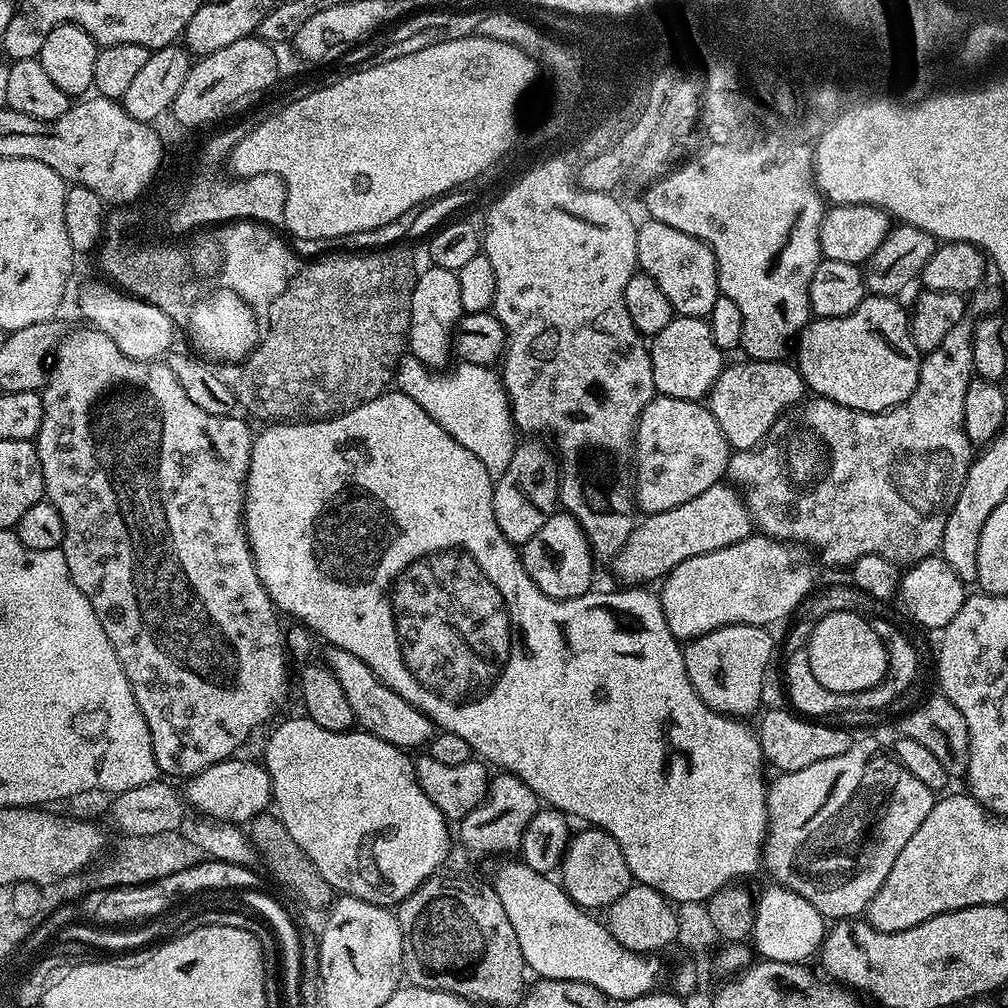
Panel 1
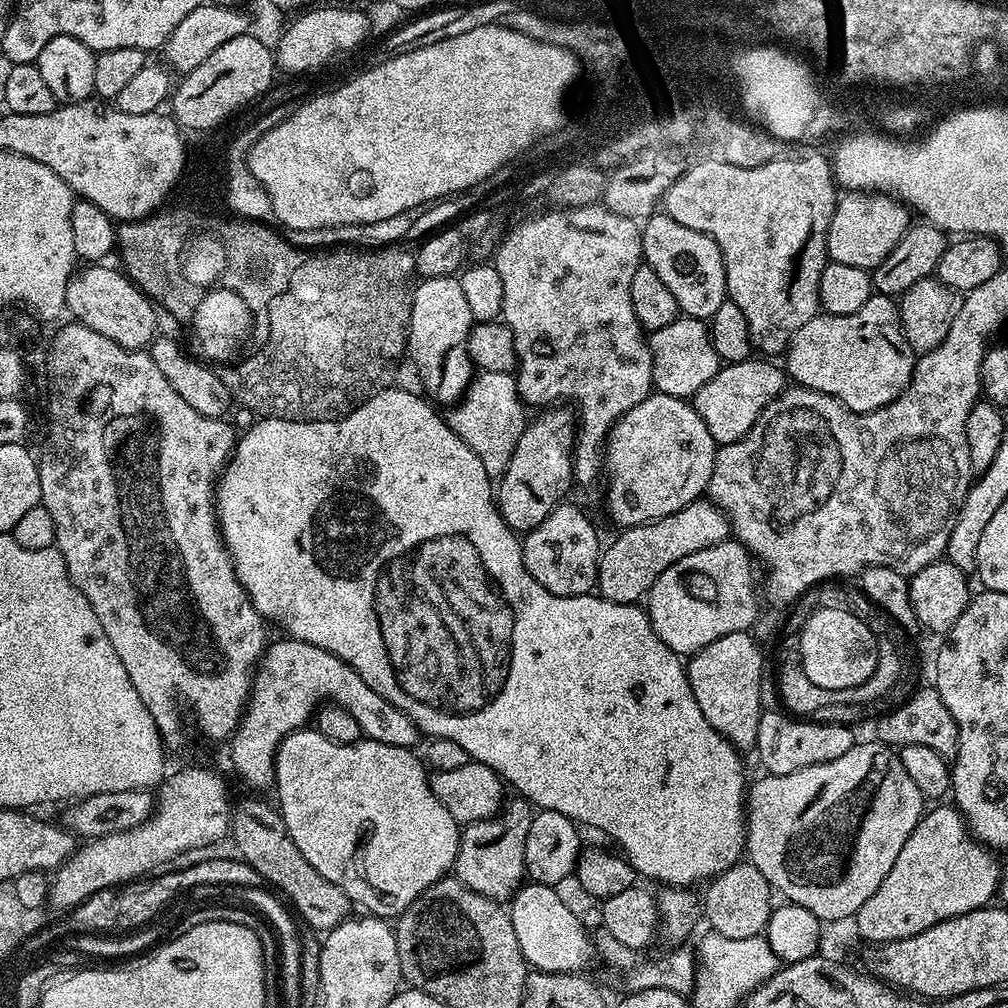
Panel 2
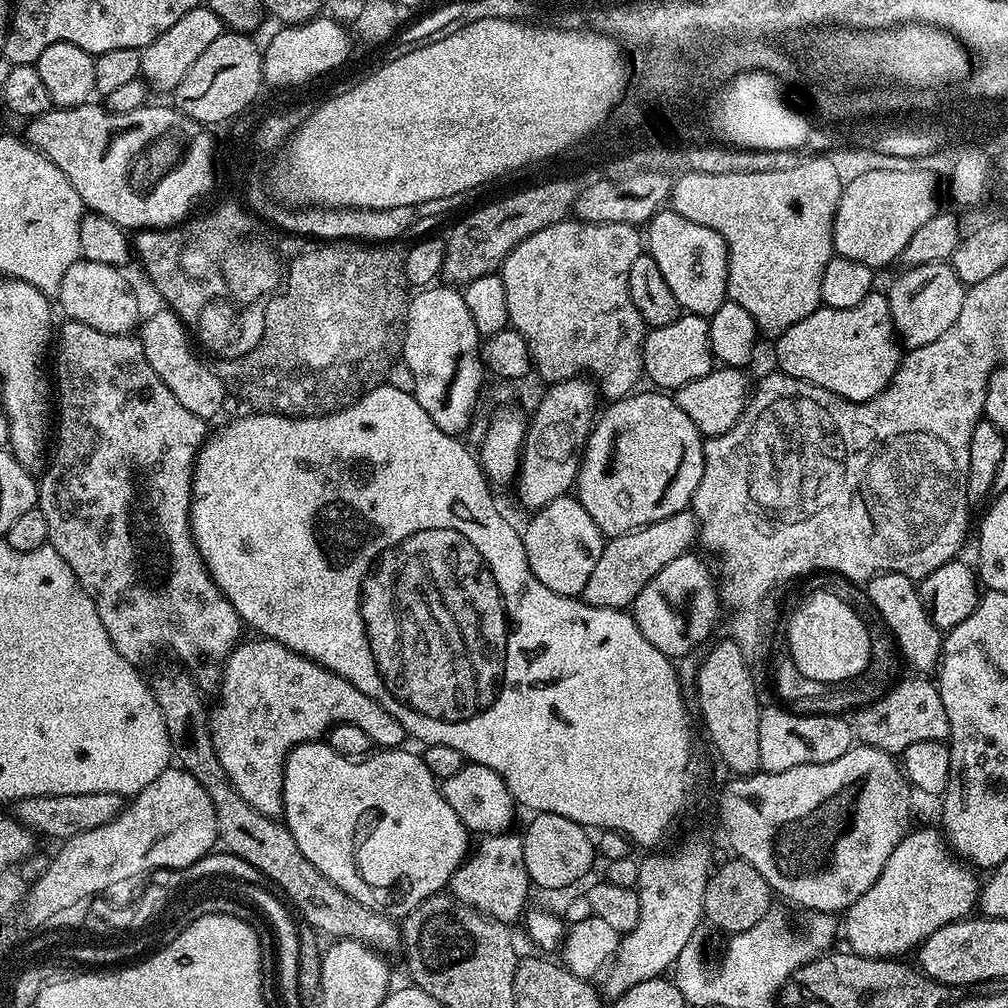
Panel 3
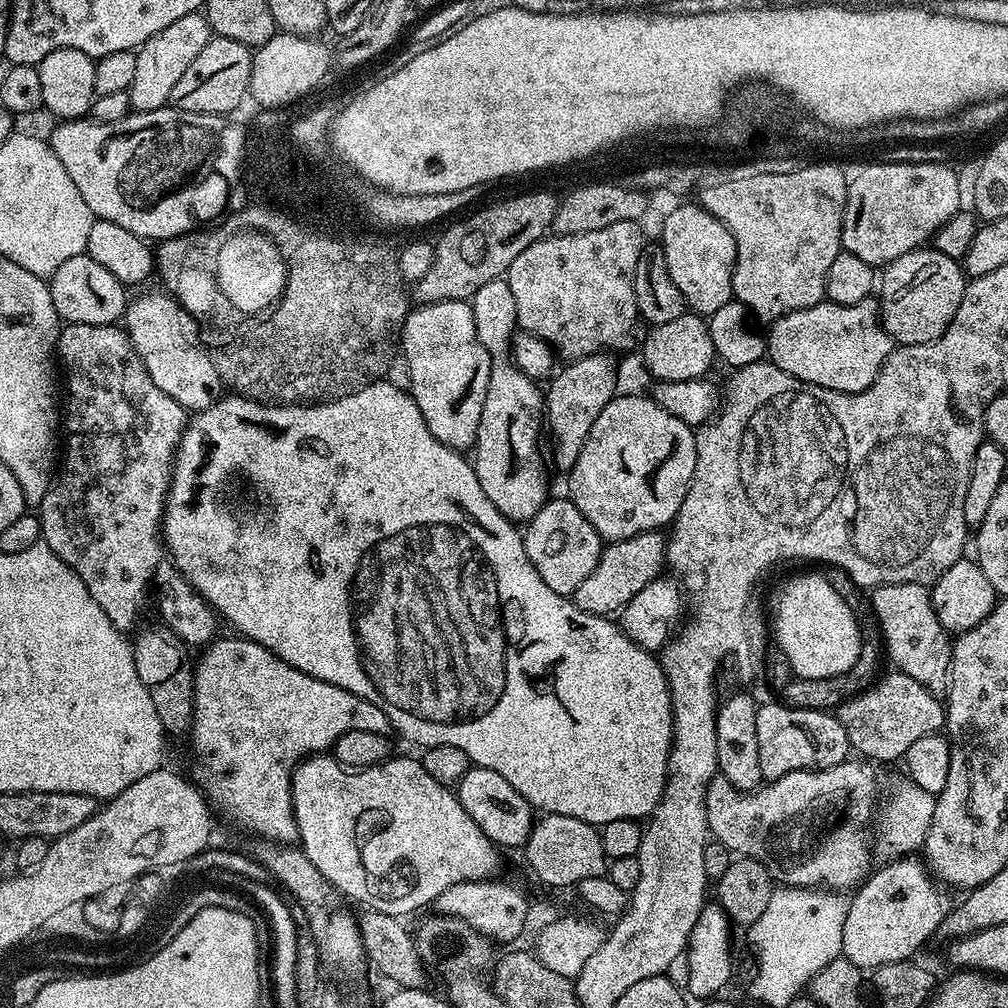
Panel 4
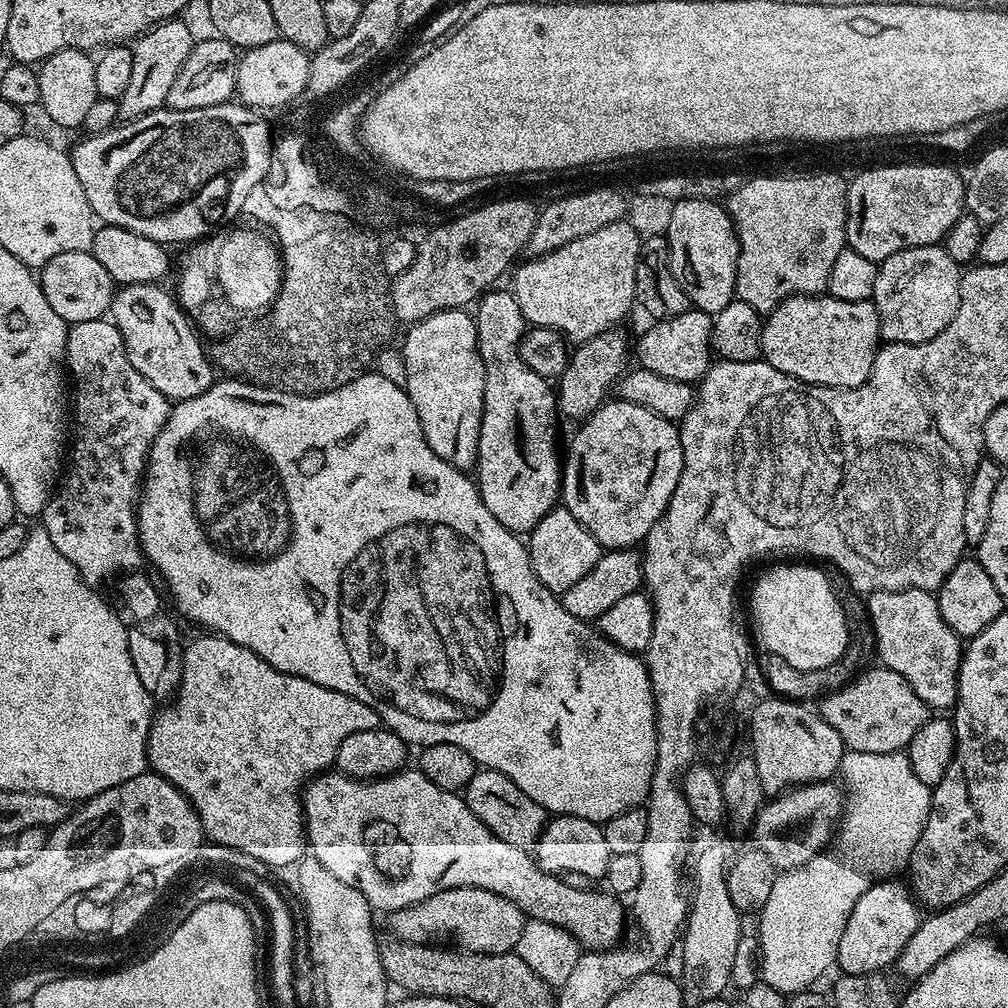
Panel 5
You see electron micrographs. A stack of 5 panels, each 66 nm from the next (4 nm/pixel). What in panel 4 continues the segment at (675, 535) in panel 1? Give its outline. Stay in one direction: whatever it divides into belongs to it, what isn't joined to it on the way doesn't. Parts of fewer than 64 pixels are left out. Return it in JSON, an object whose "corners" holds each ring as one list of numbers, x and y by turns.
{"corners":[[663,531,643,532,634,538,611,541,601,551,598,566,594,566,594,571,584,579,582,586,578,586,578,590,570,599,573,604,578,606,578,610,582,610,586,614,611,617,613,614,621,612,630,602,630,598,634,598,634,594,638,594,638,590,643,590,651,580,657,579,661,575,660,567,663,569,665,564,666,536]]}

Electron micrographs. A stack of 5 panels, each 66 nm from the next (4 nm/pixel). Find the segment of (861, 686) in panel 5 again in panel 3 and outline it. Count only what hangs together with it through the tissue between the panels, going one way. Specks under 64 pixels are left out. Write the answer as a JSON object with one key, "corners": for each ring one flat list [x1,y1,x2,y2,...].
{"corners":[[928,678,916,679,920,680,897,679,879,700,855,713,854,736,861,745,900,754,906,746,914,746,914,742,949,739,950,718,946,718,939,687]]}

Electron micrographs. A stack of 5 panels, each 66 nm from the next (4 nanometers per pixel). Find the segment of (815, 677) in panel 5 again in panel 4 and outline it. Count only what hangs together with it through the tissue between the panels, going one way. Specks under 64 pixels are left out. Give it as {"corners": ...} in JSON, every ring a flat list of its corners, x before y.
{"corners":[[829,567,826,575,830,586,834,586,834,590,838,590,838,594,842,594,846,606,850,606,850,610,856,616,856,621,860,627,860,653,858,654,858,662,854,662,854,666,850,666,850,670,844,672,841,676,818,678,817,680,790,678,790,669,787,663,779,662,780,664,774,665,772,668,773,681,771,680,771,683,773,685,785,683,784,696,782,696,783,703,790,704,794,708,835,710,844,701,849,700,851,696,862,694,871,684,875,684,882,672,882,667,880,668,880,656,882,660,880,623,876,621,876,613,872,610,871,599,854,583,850,578,850,574,846,574,844,568]]}

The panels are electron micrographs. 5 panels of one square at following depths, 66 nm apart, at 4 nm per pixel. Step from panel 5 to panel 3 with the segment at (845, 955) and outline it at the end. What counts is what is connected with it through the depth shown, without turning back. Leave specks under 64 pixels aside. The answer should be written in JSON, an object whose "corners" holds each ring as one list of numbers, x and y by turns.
{"corners":[[937,829,909,831,886,858,874,886,843,913,842,936,848,939,847,947,871,960,907,957,907,952,919,949,934,930,973,915,982,887,981,877,975,875,979,876,949,851,947,840]]}

